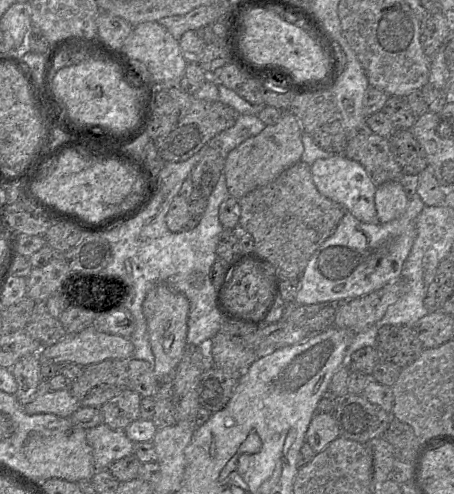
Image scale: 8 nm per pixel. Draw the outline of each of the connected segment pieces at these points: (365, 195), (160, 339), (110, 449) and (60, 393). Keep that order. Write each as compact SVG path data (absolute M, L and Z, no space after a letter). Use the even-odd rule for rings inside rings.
M333 154L329 158L316 160L311 165L311 174L316 188L322 195L344 206L347 212L358 220L383 224L378 220L374 202L377 186L360 163L347 158L344 154Z
M165 282L154 285L143 302L143 314L147 323L150 346L155 356L153 365L157 379L175 370L187 346L187 320L189 301Z
M105 423L86 430L87 442L92 449L96 471L105 470L115 461L134 454L134 442L125 434L124 430L114 430Z
M62 389L37 395L33 401L24 406L24 411L30 415L51 413L69 418L79 407L79 402L70 389Z

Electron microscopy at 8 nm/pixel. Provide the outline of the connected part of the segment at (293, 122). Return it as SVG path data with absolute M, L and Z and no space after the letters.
M284 112L276 123L266 125L259 134L249 137L231 150L226 155L223 169L229 194L240 199L254 189L269 184L286 169L301 161L304 150L302 134L296 116Z

